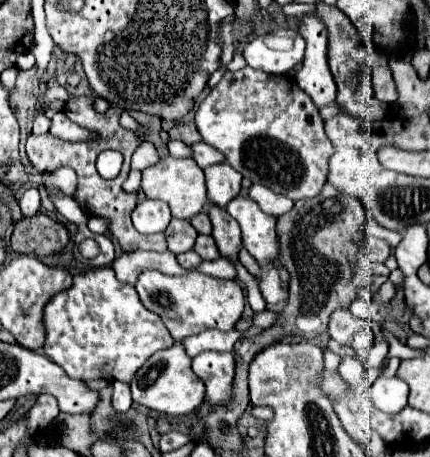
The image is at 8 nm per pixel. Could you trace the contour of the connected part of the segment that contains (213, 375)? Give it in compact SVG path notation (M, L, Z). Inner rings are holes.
M205 351L193 359L193 371L203 379L207 387L205 403L225 405L231 397L233 375L235 375L235 357L233 353Z

